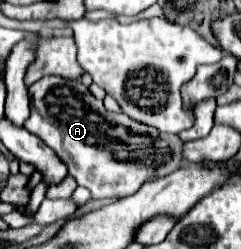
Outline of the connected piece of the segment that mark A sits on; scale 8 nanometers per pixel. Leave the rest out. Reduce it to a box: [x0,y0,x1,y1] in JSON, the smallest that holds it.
[24,75,184,199]

